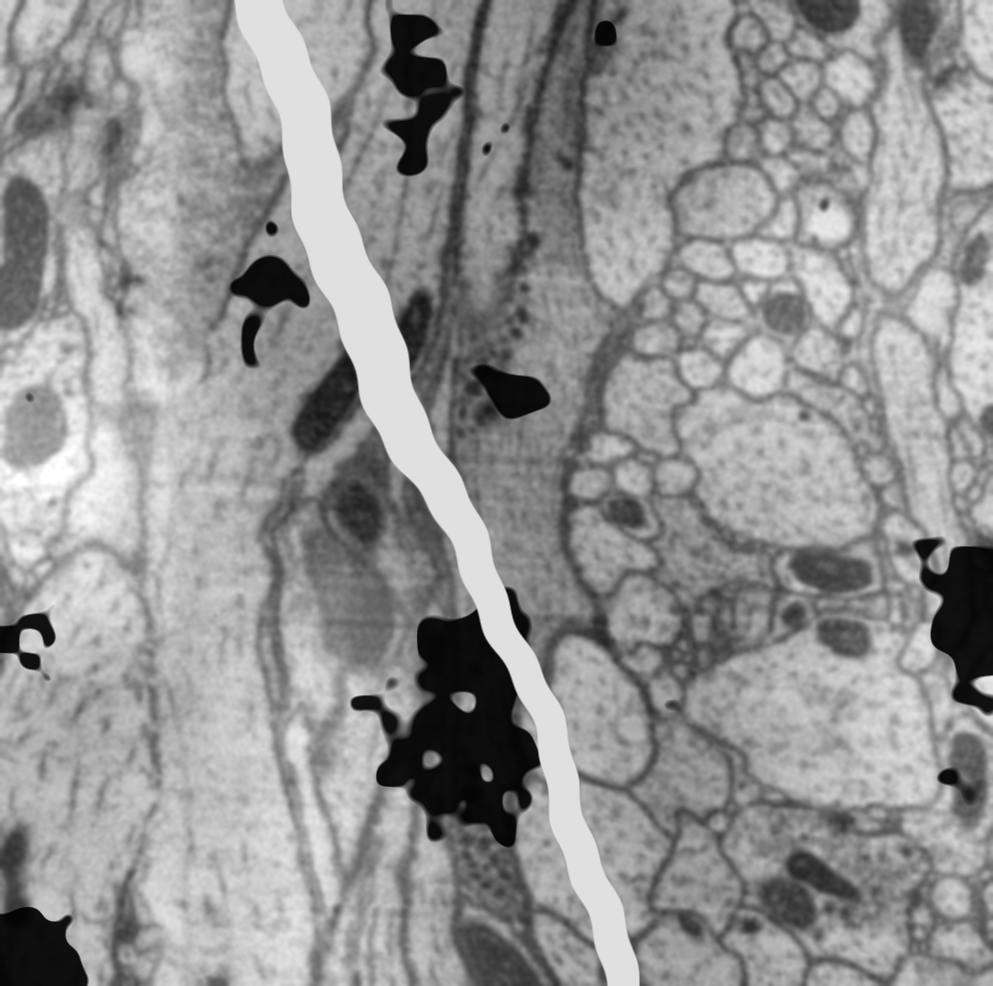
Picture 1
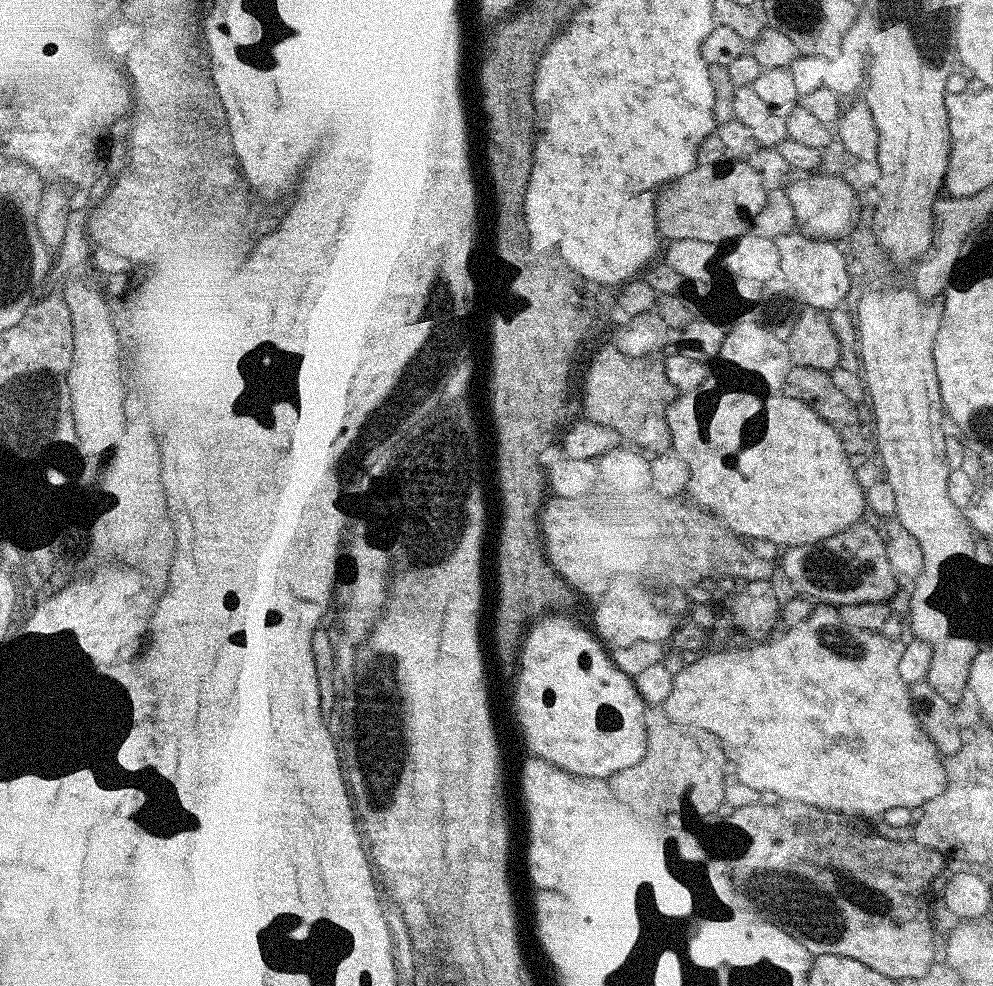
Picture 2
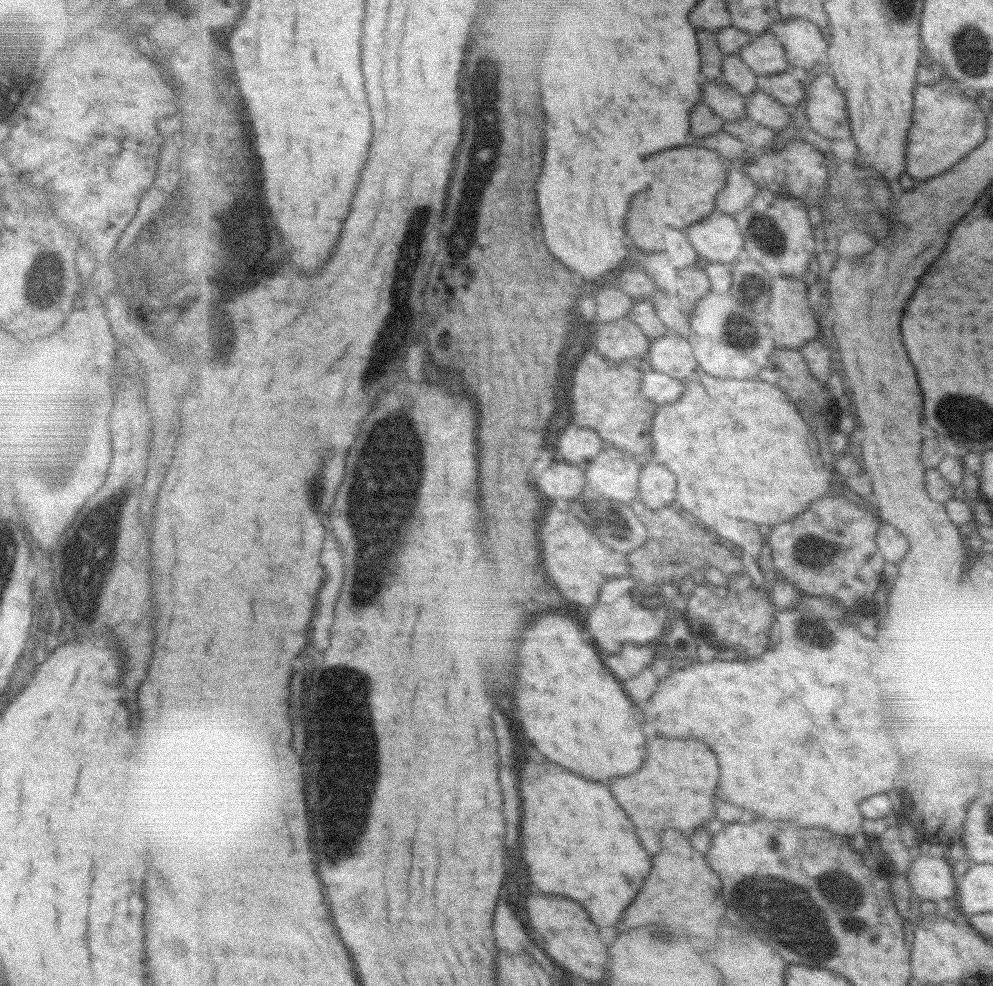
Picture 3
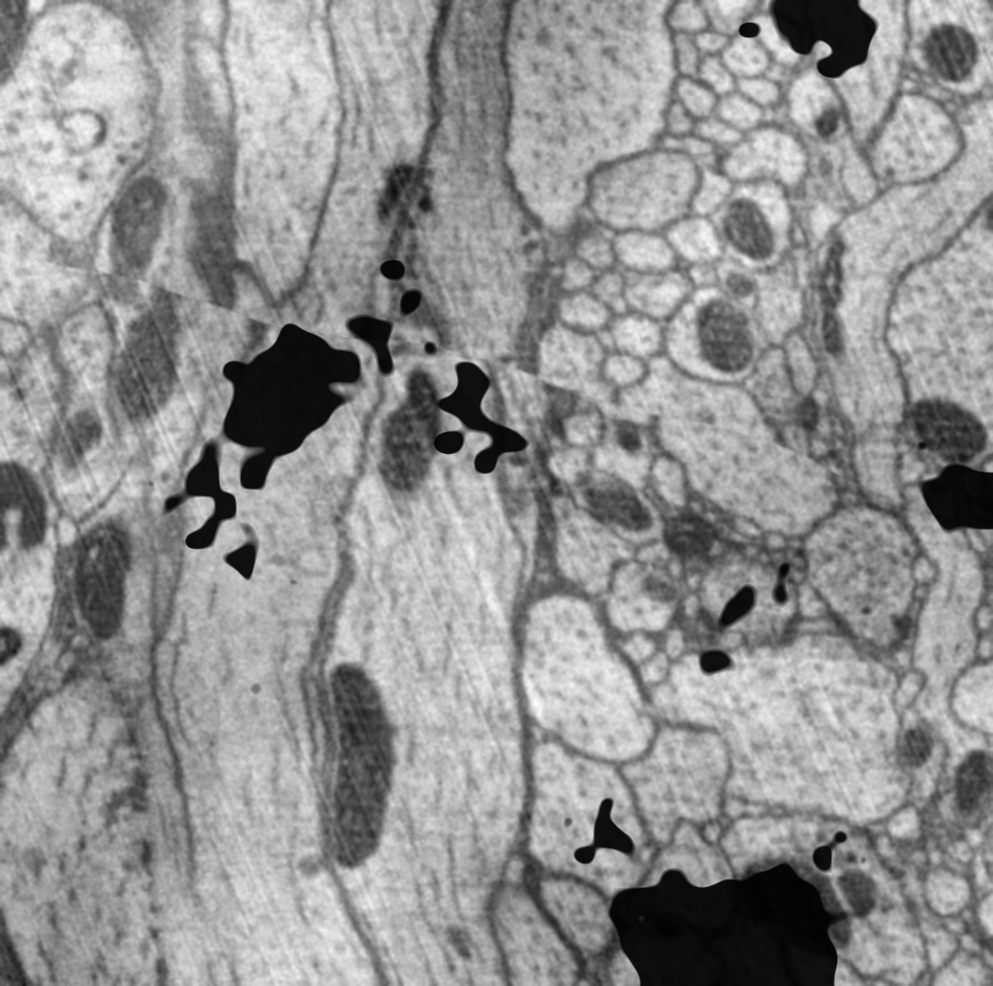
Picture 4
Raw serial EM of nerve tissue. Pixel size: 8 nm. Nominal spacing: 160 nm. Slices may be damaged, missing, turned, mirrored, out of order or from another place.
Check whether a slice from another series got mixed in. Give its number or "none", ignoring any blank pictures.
none

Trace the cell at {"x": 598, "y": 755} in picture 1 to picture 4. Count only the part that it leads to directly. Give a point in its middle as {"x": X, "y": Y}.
{"x": 575, "y": 684}

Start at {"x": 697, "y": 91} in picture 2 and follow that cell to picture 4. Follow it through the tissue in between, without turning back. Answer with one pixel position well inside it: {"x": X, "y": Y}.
{"x": 592, "y": 65}

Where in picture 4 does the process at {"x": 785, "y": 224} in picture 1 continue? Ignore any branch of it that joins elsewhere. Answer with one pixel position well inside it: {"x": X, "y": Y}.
{"x": 716, "y": 186}

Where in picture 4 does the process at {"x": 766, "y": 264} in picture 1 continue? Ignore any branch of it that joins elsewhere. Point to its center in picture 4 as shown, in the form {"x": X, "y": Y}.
{"x": 696, "y": 239}

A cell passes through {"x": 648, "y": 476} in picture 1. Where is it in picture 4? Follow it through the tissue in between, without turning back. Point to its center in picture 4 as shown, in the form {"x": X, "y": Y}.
{"x": 625, "y": 453}

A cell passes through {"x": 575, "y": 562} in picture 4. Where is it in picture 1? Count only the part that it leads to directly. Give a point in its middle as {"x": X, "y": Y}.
{"x": 603, "y": 554}

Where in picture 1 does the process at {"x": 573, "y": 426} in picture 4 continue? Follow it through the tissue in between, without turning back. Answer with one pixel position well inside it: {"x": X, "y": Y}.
{"x": 607, "y": 450}

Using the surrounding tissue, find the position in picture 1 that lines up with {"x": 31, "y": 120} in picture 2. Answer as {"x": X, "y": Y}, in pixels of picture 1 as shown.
{"x": 48, "y": 126}

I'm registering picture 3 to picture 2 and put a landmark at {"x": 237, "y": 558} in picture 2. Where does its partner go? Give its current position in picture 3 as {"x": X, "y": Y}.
{"x": 229, "y": 581}

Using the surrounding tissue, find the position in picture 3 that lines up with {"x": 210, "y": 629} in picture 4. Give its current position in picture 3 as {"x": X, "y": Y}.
{"x": 195, "y": 637}

